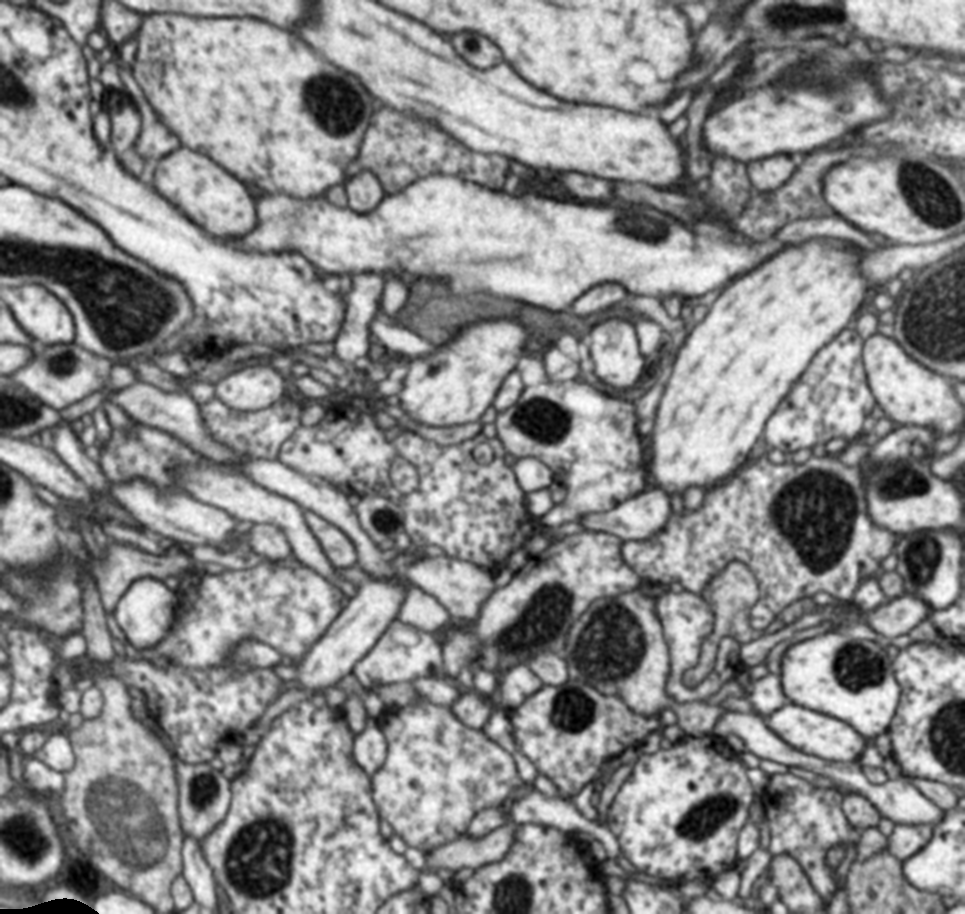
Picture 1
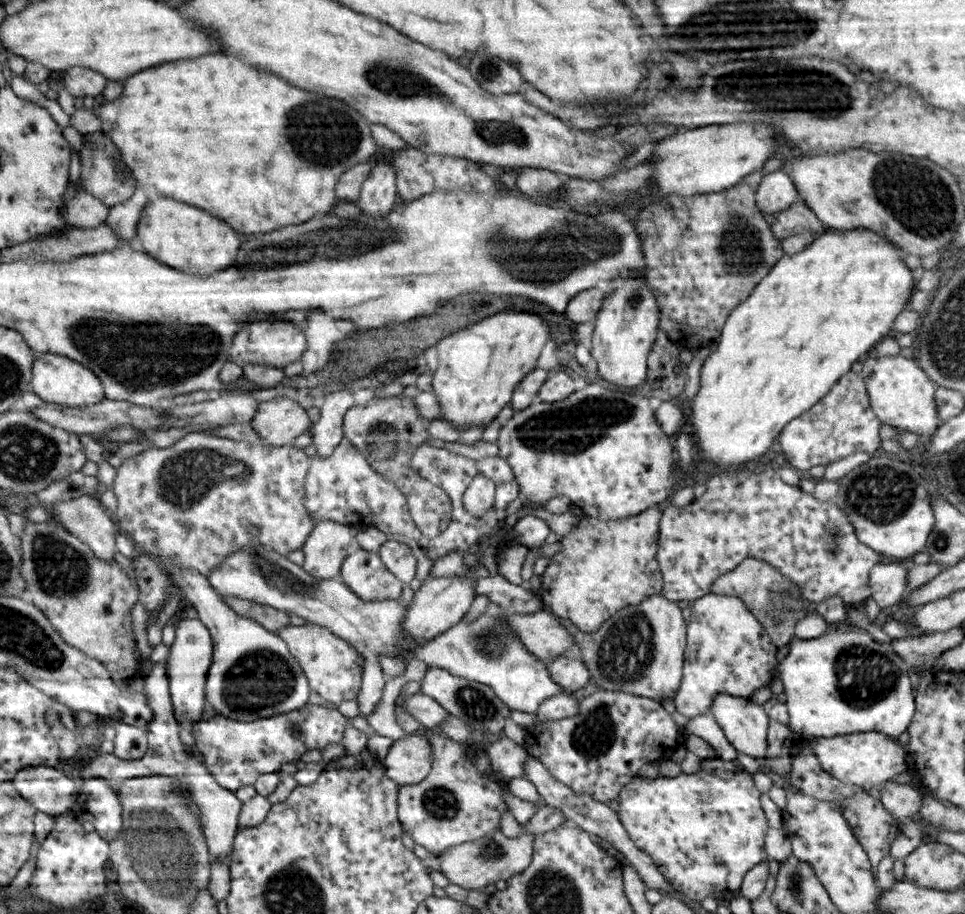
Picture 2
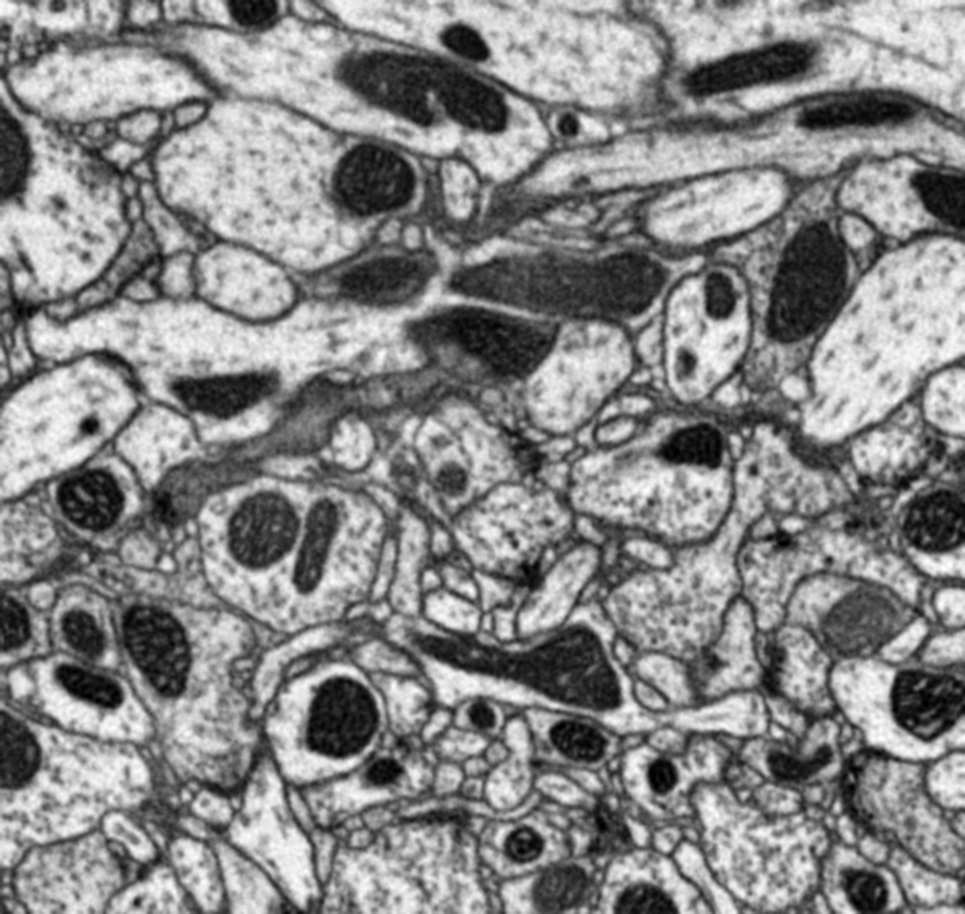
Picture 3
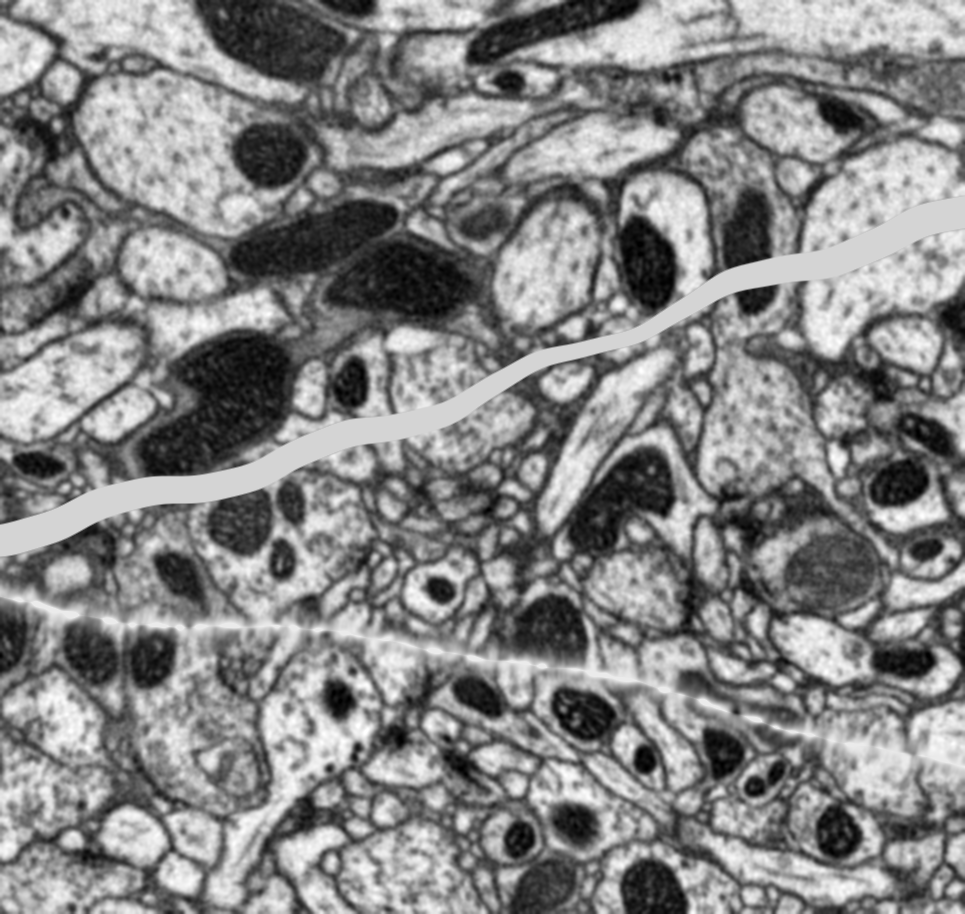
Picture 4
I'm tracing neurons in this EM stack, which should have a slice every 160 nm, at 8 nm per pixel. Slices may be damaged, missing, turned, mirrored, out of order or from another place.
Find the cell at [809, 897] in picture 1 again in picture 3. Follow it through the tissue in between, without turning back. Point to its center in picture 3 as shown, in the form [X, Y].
[858, 892]

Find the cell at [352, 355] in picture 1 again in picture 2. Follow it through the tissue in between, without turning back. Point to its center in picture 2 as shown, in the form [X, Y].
[327, 432]

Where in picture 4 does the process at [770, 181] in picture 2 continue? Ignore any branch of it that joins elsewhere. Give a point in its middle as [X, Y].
[795, 177]

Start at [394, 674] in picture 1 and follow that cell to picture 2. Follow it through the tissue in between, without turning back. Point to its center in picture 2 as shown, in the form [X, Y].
[462, 699]

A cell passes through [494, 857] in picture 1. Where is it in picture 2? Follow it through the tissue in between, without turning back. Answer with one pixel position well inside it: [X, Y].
[474, 865]

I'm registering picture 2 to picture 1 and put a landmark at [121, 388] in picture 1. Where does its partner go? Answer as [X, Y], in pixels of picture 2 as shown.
[140, 433]

